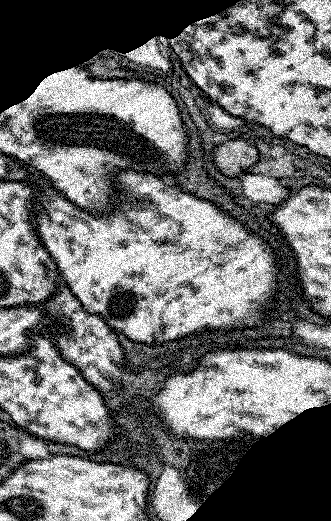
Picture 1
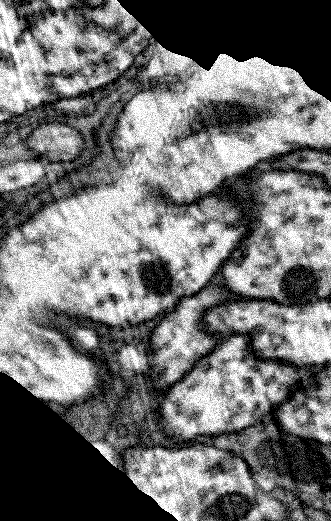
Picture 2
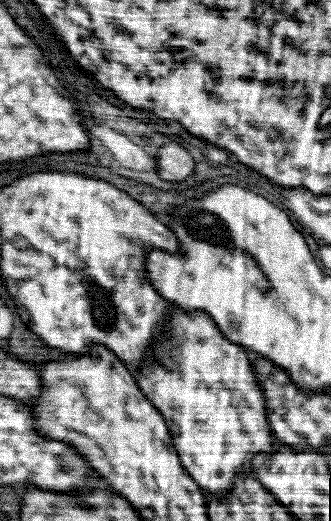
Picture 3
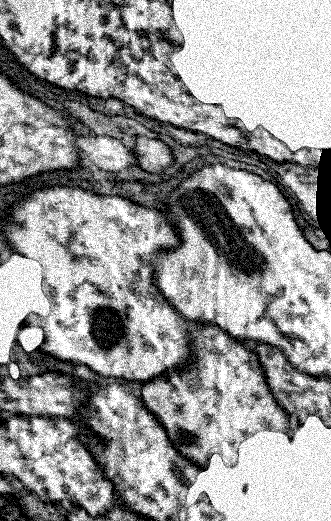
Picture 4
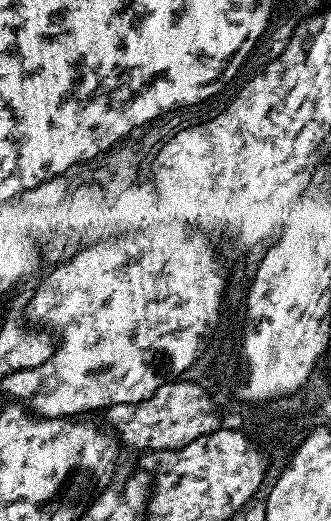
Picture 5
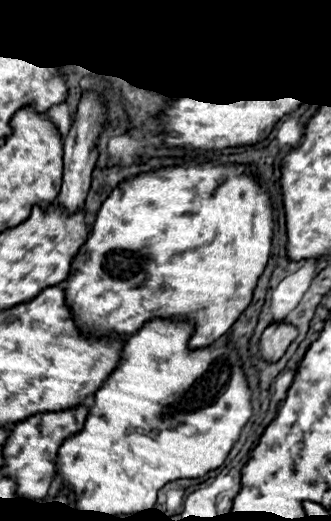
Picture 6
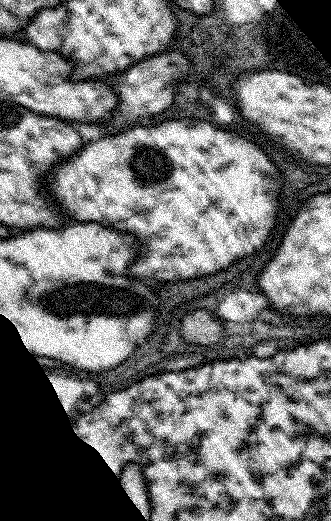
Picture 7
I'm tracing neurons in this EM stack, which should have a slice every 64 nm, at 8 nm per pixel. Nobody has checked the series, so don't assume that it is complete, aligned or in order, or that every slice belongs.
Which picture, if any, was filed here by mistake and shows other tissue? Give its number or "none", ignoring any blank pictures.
none

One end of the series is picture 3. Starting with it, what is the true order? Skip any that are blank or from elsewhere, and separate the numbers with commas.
3, 6, 4, 7, 2, 1, 5

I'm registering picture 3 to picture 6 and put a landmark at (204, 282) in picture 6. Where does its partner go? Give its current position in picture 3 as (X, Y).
(119, 250)

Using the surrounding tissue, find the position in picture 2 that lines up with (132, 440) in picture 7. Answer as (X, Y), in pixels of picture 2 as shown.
(95, 34)

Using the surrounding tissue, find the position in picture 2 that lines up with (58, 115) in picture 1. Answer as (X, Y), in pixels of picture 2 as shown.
(242, 99)

